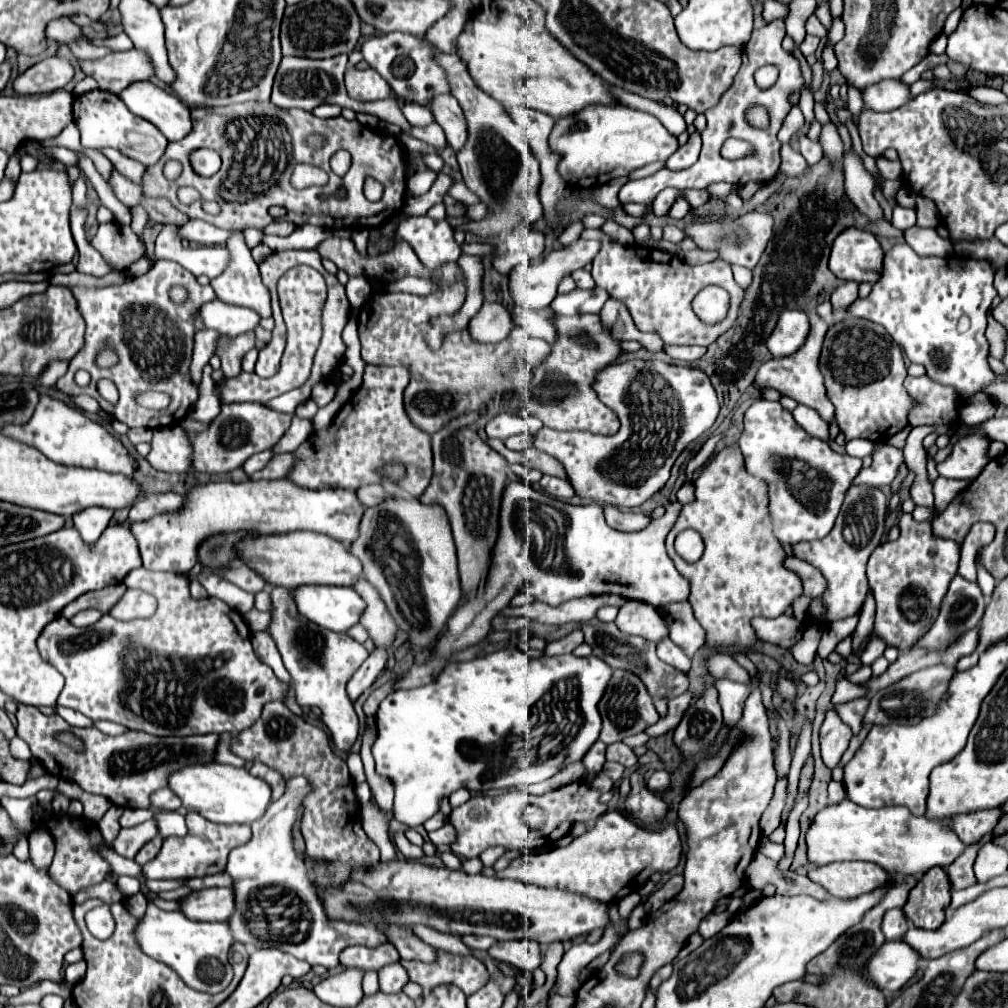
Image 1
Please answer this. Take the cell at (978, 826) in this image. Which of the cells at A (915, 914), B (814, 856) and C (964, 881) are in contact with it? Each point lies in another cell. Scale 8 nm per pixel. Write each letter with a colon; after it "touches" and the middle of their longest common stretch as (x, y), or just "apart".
A: apart
B: touches (958, 837)
C: touches (979, 840)

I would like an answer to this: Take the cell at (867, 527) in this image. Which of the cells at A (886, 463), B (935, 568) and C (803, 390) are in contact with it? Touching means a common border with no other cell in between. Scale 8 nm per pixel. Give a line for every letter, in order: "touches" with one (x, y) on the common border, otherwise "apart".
A: touches (865, 486)
B: touches (866, 567)
C: apart

